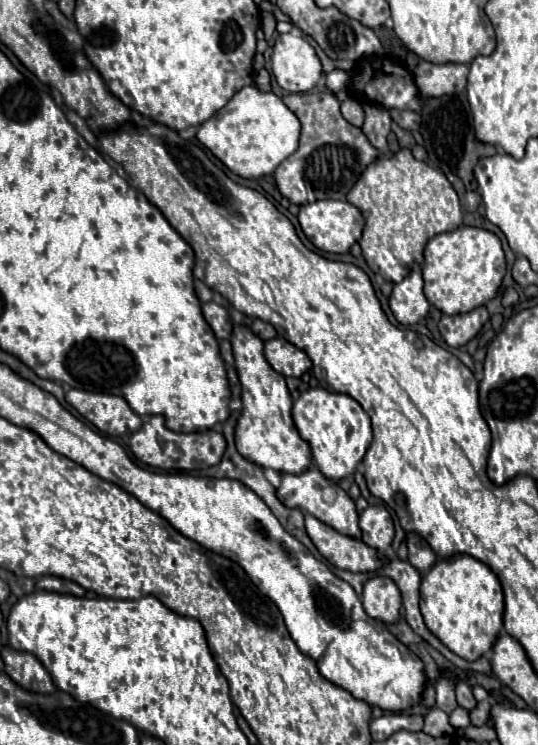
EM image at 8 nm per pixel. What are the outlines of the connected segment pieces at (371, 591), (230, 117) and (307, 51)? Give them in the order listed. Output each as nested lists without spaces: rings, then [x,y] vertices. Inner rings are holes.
[[[375,576],[363,588],[363,606],[371,618],[383,624],[397,624],[401,618],[403,598],[391,578]]]
[[[255,86],[241,88],[213,118],[197,130],[197,140],[213,152],[233,174],[249,180],[271,176],[275,168],[297,150],[299,120],[273,92],[259,92]]]
[[[291,32],[275,40],[271,70],[277,84],[287,92],[309,92],[323,74],[313,46]]]

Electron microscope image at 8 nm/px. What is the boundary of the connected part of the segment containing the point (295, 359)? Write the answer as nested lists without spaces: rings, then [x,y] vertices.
[[[275,338],[265,342],[265,358],[273,366],[273,370],[277,370],[283,376],[299,378],[311,368],[309,356],[303,350],[295,348],[285,338]]]

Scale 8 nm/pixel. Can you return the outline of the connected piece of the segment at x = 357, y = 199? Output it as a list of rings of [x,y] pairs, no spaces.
[[[401,148],[401,150],[393,152],[389,158],[379,156],[375,162],[371,162],[363,170],[359,180],[351,188],[351,192],[347,194],[347,202],[357,206],[363,212],[363,218],[365,218],[363,238],[359,240],[359,246],[363,248],[363,258],[367,260],[369,268],[375,274],[383,276],[389,282],[401,282],[411,270],[417,270],[421,266],[423,248],[425,248],[429,238],[433,238],[433,236],[437,236],[441,232],[455,230],[463,222],[459,196],[453,190],[453,186],[449,184],[449,180],[445,178],[445,174],[431,168],[425,162],[415,160],[411,150],[407,150],[407,148]]]

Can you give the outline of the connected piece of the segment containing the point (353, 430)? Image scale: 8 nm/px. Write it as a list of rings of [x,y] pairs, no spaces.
[[[311,388],[297,398],[293,404],[293,422],[301,438],[309,444],[315,466],[329,480],[351,476],[373,440],[367,412],[353,398],[345,394],[331,394],[325,388]]]

